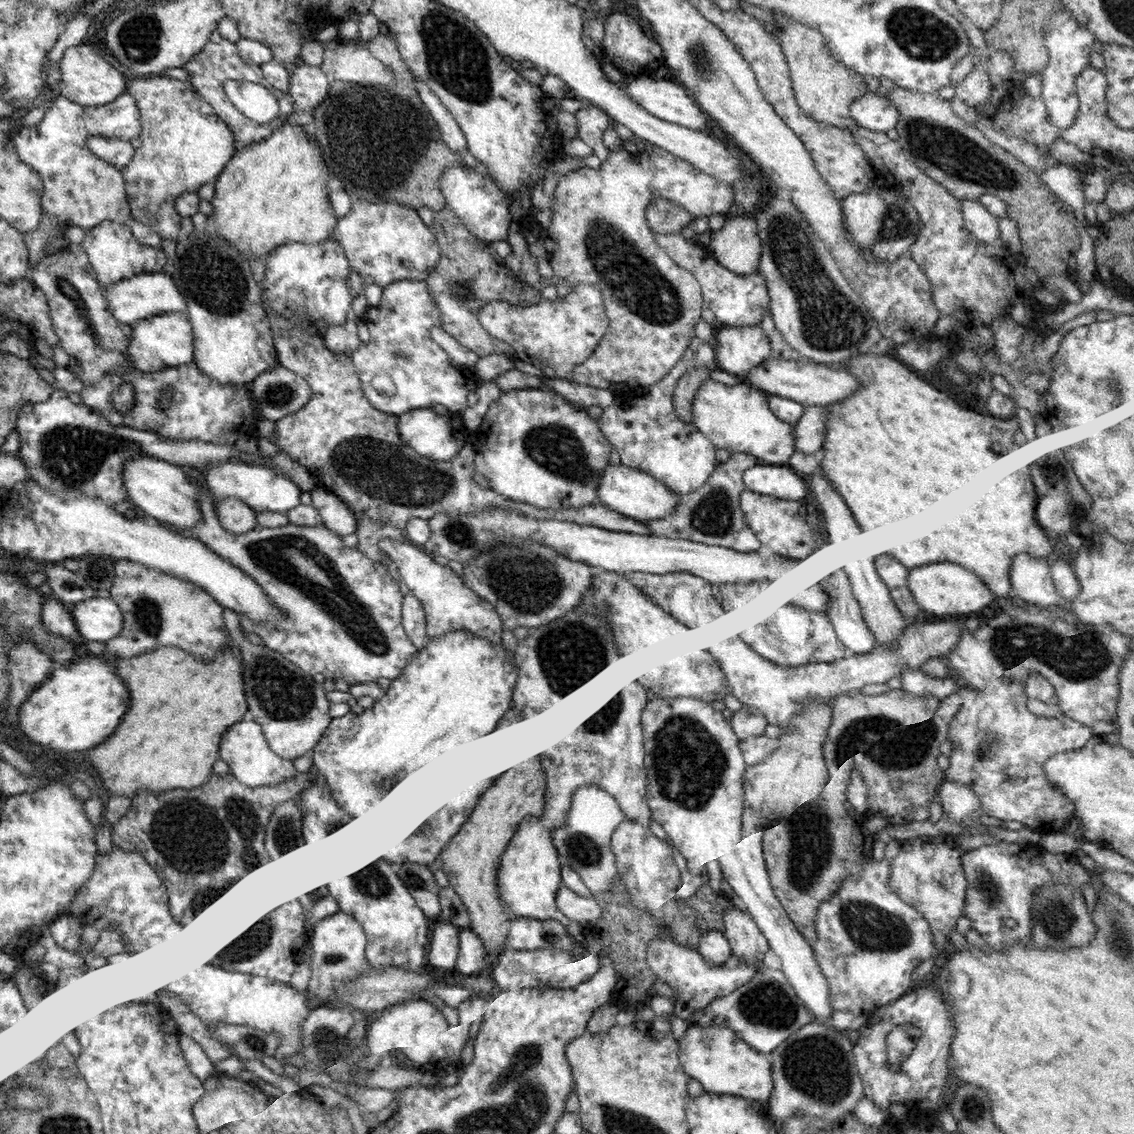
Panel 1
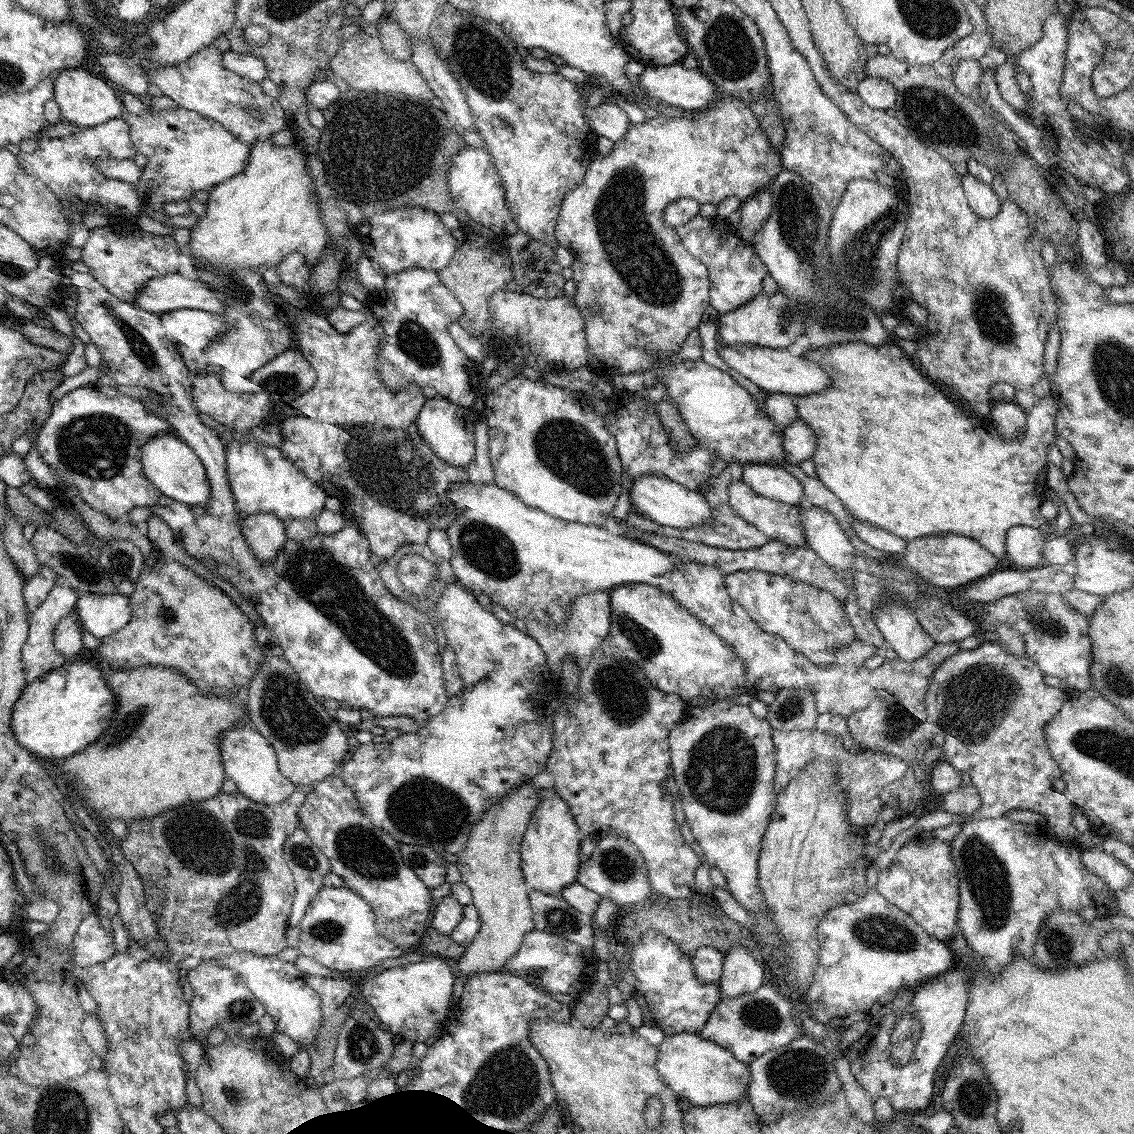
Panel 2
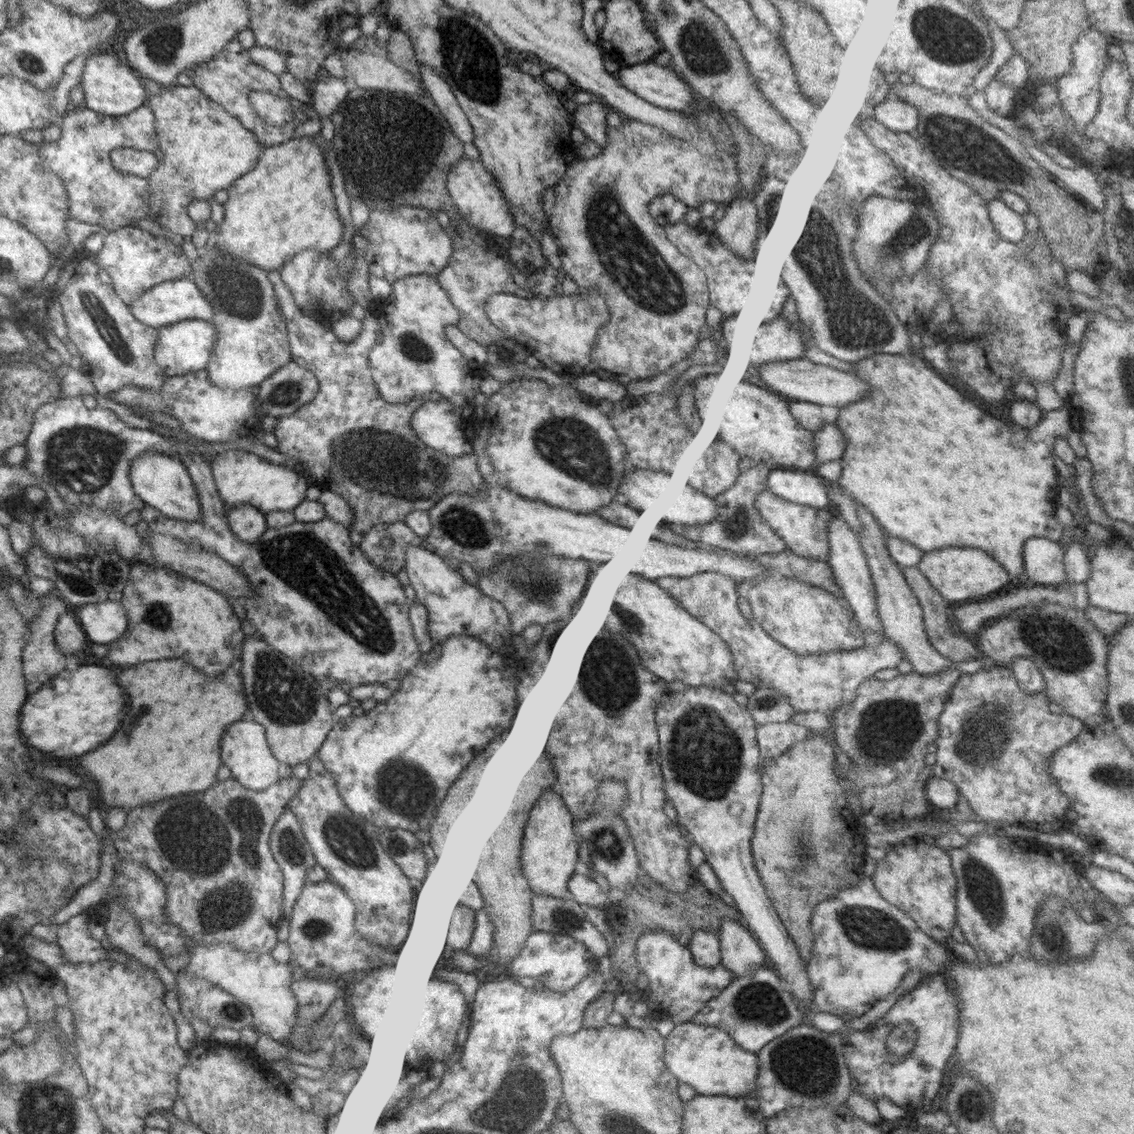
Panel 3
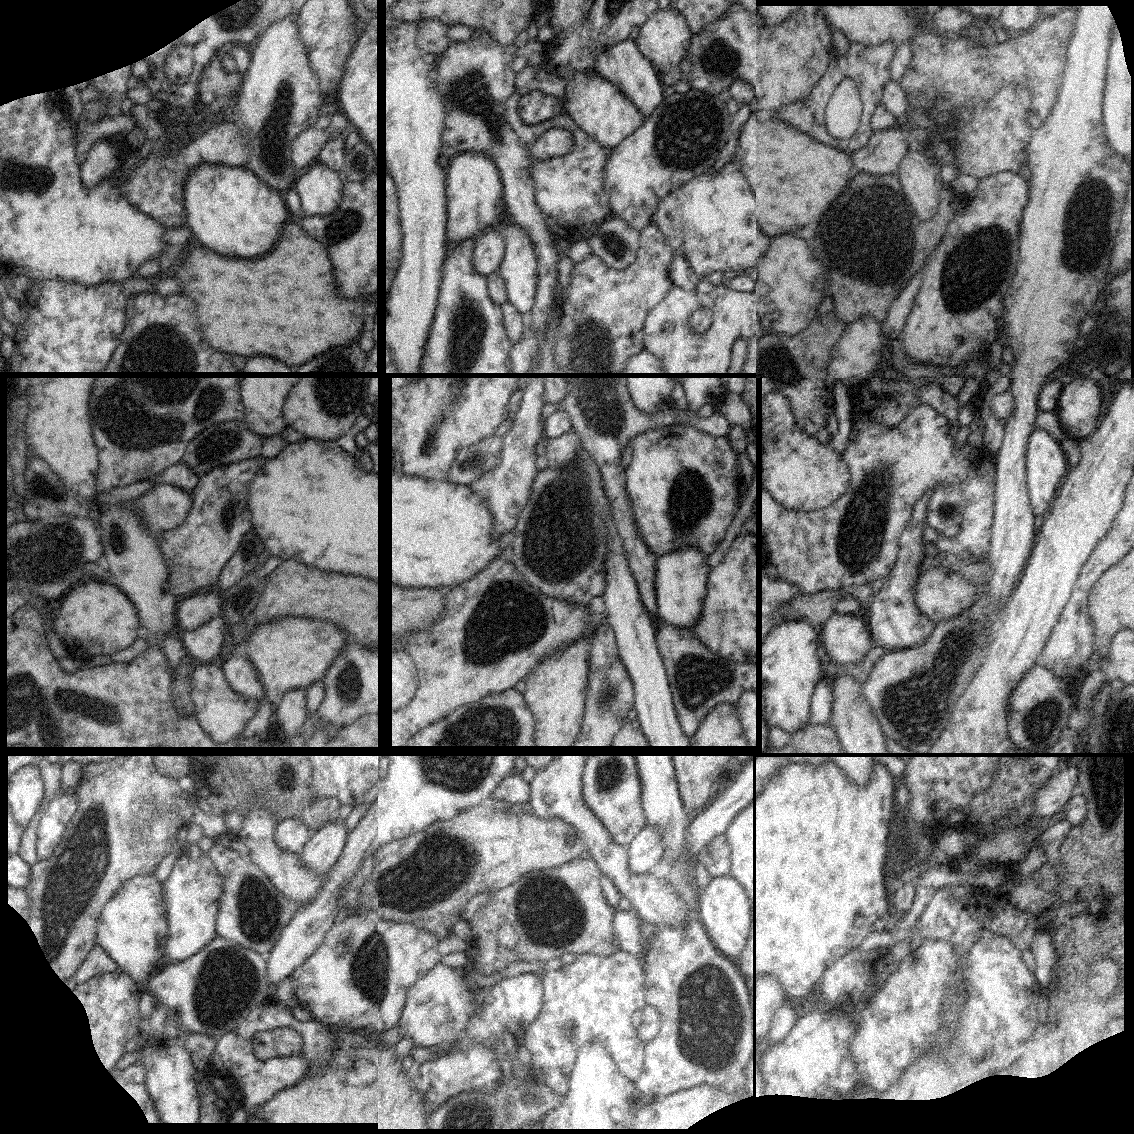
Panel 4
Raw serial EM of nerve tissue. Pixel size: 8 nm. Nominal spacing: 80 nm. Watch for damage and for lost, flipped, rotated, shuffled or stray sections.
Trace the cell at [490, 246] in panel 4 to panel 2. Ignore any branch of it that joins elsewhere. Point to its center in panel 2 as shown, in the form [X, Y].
[266, 535]

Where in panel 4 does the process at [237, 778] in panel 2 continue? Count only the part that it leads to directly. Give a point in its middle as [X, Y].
[266, 383]

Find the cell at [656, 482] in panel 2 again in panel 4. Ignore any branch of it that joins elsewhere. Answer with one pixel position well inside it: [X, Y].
[680, 577]

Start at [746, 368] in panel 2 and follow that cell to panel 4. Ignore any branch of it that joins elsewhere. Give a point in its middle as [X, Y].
[859, 733]

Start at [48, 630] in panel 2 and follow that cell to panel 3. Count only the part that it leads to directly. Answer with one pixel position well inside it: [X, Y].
[42, 661]

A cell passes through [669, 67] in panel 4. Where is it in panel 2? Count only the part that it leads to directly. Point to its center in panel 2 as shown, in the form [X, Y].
[122, 261]

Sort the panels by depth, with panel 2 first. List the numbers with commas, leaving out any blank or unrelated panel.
2, 3, 1, 4

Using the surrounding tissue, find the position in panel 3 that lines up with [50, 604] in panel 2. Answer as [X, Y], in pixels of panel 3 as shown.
[45, 613]

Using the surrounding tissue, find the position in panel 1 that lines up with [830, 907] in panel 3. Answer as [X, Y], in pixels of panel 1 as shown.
[838, 906]

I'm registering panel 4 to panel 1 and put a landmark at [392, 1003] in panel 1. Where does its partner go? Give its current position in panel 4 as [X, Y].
[127, 583]

